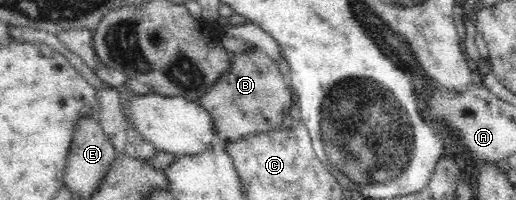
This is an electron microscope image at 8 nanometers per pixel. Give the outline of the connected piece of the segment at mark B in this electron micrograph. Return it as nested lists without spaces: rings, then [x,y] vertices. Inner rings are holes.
[[[251,47],[246,53],[234,54],[229,71],[225,71],[197,101],[211,114],[218,140],[228,143],[279,128],[295,99],[295,93],[285,84],[277,62]]]

